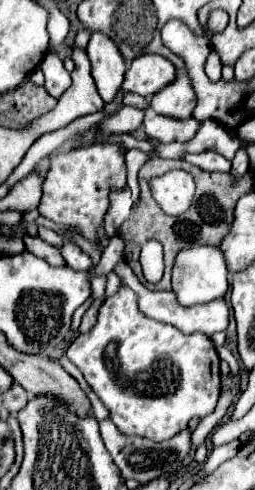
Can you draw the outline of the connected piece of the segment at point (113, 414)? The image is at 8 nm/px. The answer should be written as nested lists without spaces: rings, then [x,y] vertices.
[[[122,284],[120,290],[118,290],[114,296],[110,296],[110,298],[104,300],[104,304],[102,304],[102,308],[100,308],[100,314],[98,314],[96,326],[94,326],[88,334],[78,334],[78,338],[70,344],[66,356],[80,368],[80,372],[84,374],[84,380],[88,382],[90,390],[102,400],[102,404],[104,404],[106,410],[110,412],[110,420],[114,422],[114,426],[116,426],[122,434],[126,434],[126,436],[142,436],[142,438],[150,438],[150,440],[156,440],[156,442],[168,440],[168,438],[176,436],[178,432],[182,432],[182,430],[188,426],[188,420],[190,420],[190,418],[194,418],[194,416],[204,418],[204,416],[212,414],[214,408],[216,408],[220,390],[222,390],[222,386],[220,386],[220,366],[218,366],[218,364],[220,364],[220,358],[218,358],[218,354],[216,354],[216,348],[214,348],[212,340],[206,338],[204,334],[188,334],[188,336],[186,336],[186,334],[182,334],[178,328],[174,328],[174,326],[170,326],[170,324],[162,324],[162,322],[156,322],[156,320],[144,316],[144,314],[138,310],[138,306],[136,306],[136,294],[134,294],[126,284]]]

